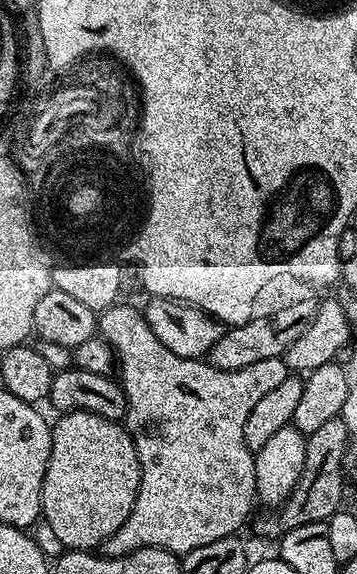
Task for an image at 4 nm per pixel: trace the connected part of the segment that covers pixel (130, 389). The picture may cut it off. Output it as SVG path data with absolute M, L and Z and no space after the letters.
M123 304L110 305L108 309L102 310L98 314L97 333L115 351L117 380L122 385L123 394L127 400L125 428L137 447L141 479L139 480L137 499L133 503L133 511L129 515L129 519L125 519L125 523L121 523L121 527L116 533L108 541L103 542L101 549L108 557L120 557L121 555L129 555L138 549L162 546L171 553L182 555L193 551L197 547L205 547L205 543L213 543L222 537L238 534L240 532L238 529L246 523L247 516L249 516L248 521L252 516L251 504L254 506L257 501L255 495L255 453L245 443L245 419L249 419L249 411L253 411L253 407L257 407L257 399L262 399L267 392L273 391L273 387L279 386L289 376L289 370L283 357L265 359L261 363L253 363L253 367L245 367L237 371L221 371L220 369L214 369L212 365L208 365L206 360L173 355L173 351L169 351L169 347L165 347L165 343L161 343L161 339L157 339L157 335L153 335L153 331L150 330L149 323L143 317L142 312L138 308L134 309L131 305Z

